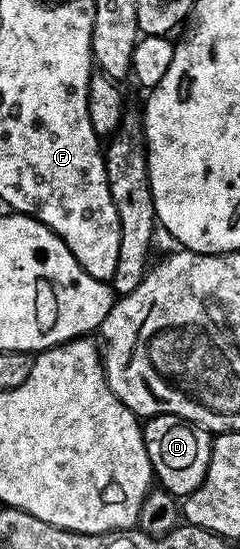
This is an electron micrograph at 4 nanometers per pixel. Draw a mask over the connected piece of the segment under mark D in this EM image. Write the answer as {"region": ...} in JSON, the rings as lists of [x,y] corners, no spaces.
{"region":[[[152,415],[142,424],[143,440],[158,486],[176,497],[192,495],[205,481],[211,456],[212,432],[176,415]]]}

